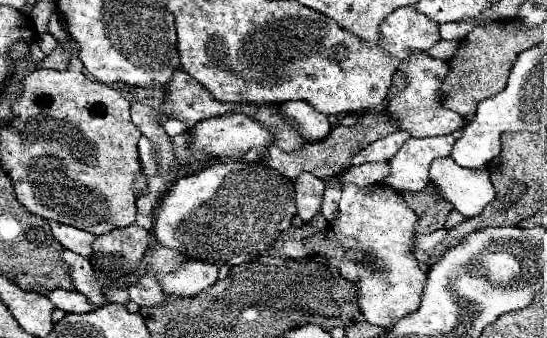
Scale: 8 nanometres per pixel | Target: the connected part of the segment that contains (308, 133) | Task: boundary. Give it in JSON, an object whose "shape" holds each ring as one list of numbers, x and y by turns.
{"shape":[[287,101,287,103,281,105,281,111,289,119,295,119,295,123,299,125,301,135,309,143,323,141,331,131,327,115,321,115,319,111,315,111,307,101]]}

